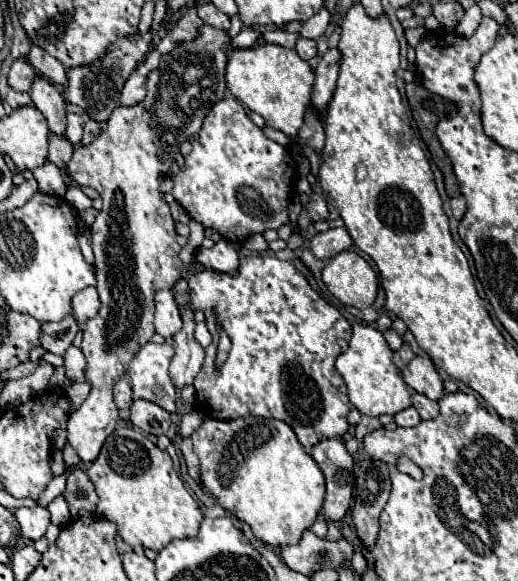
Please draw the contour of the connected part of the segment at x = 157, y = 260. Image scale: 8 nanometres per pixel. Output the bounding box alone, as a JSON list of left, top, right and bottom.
[67,24,231,462]

